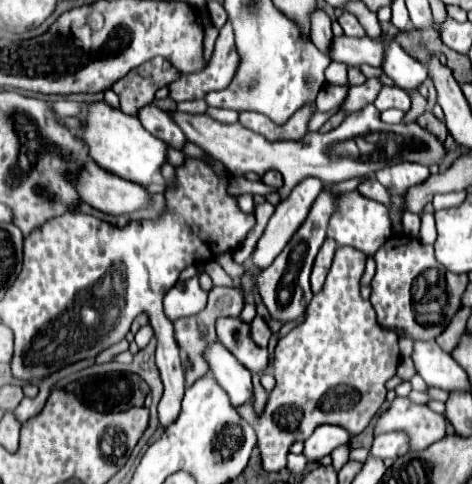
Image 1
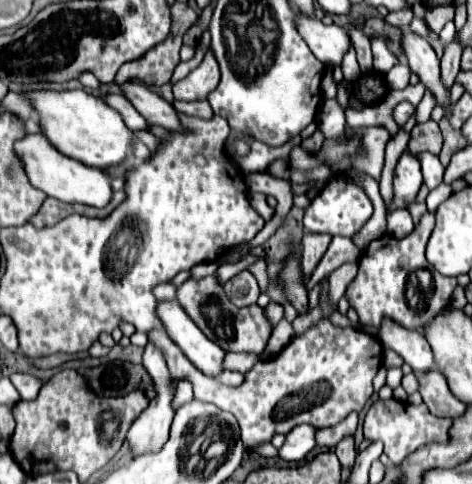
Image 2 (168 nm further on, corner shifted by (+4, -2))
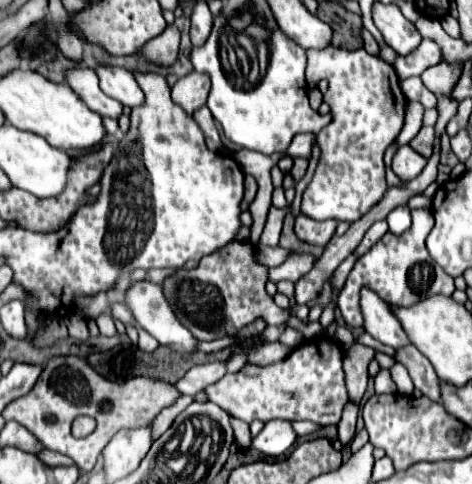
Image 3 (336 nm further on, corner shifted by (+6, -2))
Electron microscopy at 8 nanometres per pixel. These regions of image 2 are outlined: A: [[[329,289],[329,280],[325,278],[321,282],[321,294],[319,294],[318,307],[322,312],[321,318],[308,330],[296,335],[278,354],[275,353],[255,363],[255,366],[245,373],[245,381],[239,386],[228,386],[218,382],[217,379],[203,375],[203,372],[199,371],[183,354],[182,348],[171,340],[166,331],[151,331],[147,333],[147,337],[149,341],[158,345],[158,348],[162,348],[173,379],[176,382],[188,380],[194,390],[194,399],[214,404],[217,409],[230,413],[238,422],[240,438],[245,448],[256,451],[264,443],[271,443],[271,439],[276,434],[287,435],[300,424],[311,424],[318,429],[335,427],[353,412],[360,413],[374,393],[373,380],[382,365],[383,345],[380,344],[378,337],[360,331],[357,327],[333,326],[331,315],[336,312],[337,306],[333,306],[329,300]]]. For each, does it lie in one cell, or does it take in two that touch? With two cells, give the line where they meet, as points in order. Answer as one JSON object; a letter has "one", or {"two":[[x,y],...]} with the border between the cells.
{"A":"one"}

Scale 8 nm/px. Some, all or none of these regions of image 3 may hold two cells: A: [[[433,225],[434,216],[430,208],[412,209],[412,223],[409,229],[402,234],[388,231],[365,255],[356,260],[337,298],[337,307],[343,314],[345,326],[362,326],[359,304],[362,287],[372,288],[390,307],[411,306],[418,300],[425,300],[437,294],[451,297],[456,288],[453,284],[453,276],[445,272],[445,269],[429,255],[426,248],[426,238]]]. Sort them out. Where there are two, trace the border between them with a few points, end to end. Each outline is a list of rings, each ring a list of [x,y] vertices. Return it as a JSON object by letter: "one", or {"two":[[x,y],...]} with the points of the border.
{"A":"one"}

